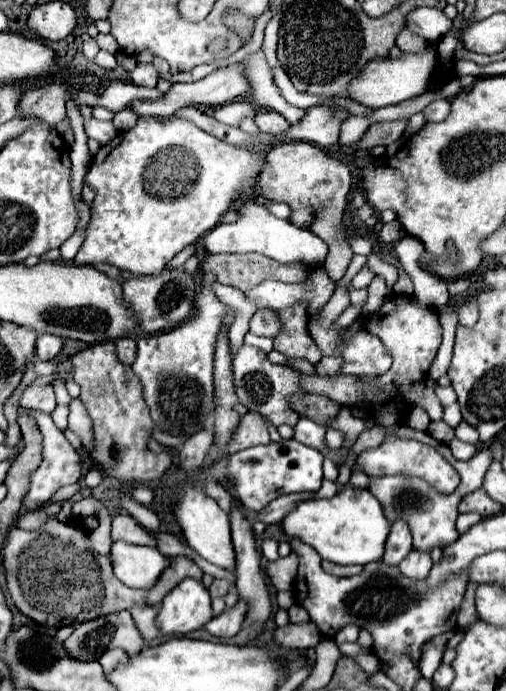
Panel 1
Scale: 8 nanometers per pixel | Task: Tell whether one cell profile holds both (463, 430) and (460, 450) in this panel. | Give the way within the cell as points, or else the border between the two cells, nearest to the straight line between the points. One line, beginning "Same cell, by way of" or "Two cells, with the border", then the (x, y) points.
Two cells, with the border (455, 437), (457, 437), (457, 439), (460, 439), (461, 441), (464, 441), (465, 443), (479, 445)

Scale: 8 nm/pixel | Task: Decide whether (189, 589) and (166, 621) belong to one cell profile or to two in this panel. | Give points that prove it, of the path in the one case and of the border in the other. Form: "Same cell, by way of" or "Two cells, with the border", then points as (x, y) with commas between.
Same cell, by way of (173, 622)

